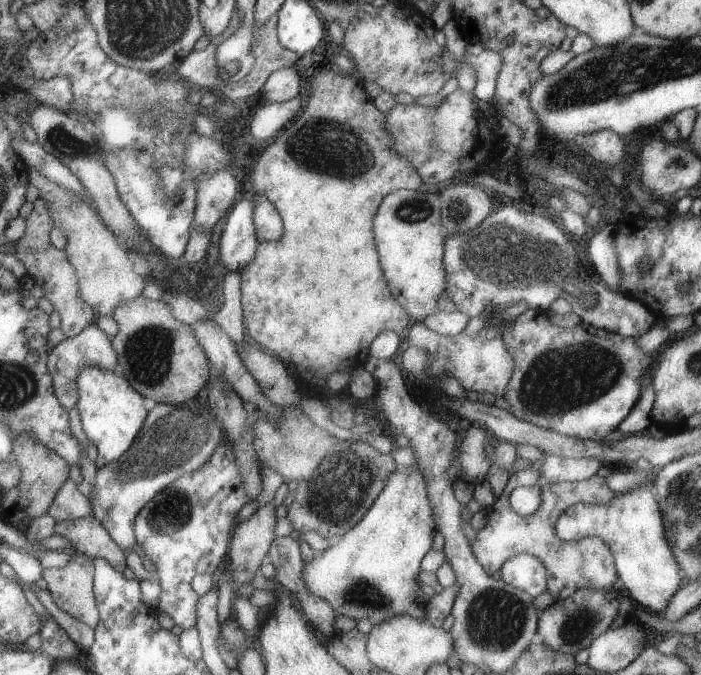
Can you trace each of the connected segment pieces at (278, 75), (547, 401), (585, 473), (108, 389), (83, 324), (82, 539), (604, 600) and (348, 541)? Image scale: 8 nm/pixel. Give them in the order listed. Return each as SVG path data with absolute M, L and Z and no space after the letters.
M284 68L277 71L263 90L265 99L270 103L287 102L302 94L302 76L296 68Z
M528 308L511 324L510 330L504 334L504 344L514 360L514 370L503 397L510 404L509 412L515 418L568 437L596 443L604 441L610 432L618 429L638 402L642 374L652 368L656 353L643 352L636 338L622 337L585 323L560 328L552 324L548 314L540 308Z
M546 455L546 462L540 466L542 482L577 482L589 480L602 467L598 458L571 458Z
M88 368L82 372L79 408L86 433L93 442L95 452L114 462L120 460L130 448L133 448L151 414L144 402L146 397L134 388L125 376L102 368Z
M39 198L35 202L34 214L28 220L27 232L18 241L17 256L28 266L30 275L36 278L43 278L45 281L46 297L52 301L57 311L63 318L62 329L67 338L79 336L95 323L98 323L96 308L82 298L81 279L78 270L72 265L67 250L60 250L52 242L52 230L56 226L56 220L52 216L50 204Z
M94 516L80 518L78 521L57 522L55 534L68 538L74 546L74 551L86 554L92 560L106 558L120 572L128 569L126 551L114 540L106 526Z
M580 588L570 598L554 601L539 617L539 639L554 653L575 656L581 650L590 647L595 639L610 629L614 618L618 616L619 596L622 592L621 589L610 592L610 590Z
M398 466L386 480L384 490L374 500L362 521L356 524L349 534L339 538L338 543L328 548L320 558L307 564L304 580L316 596L326 598L336 608L338 615L348 616L356 622L370 620L372 626L378 626L380 622L402 614L426 622L428 618L424 614L424 606L428 598L434 596L434 590L418 583L418 574L422 571L422 559L432 548L436 531L433 509L423 475L417 471L416 466Z

